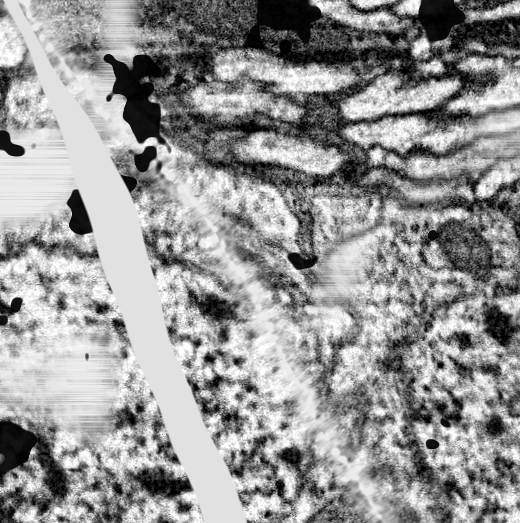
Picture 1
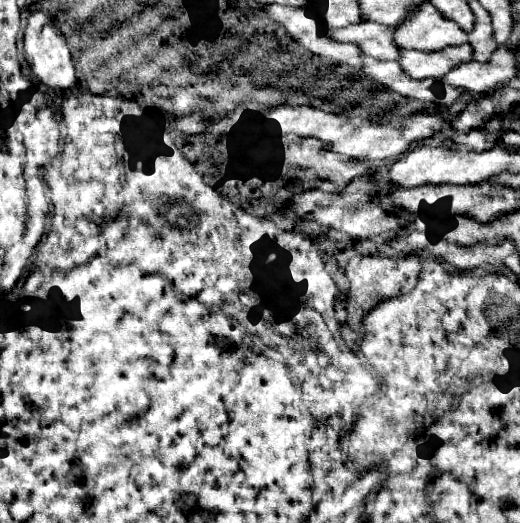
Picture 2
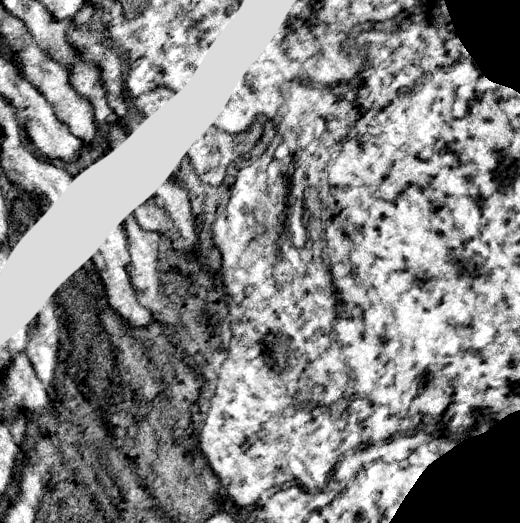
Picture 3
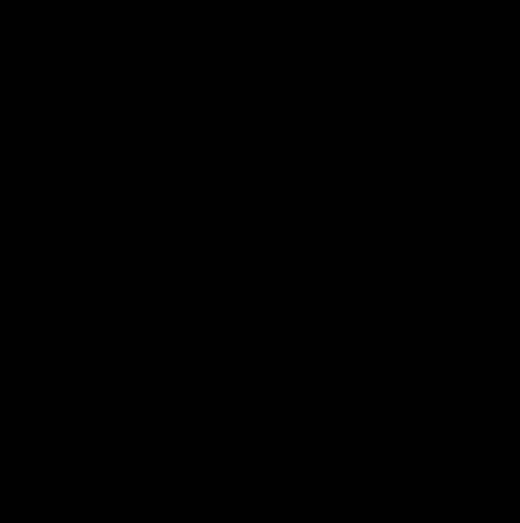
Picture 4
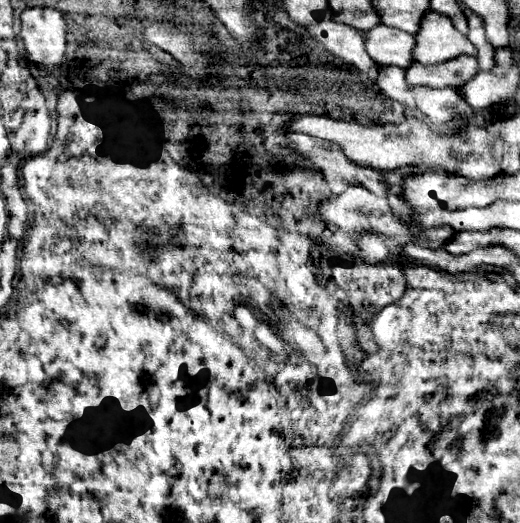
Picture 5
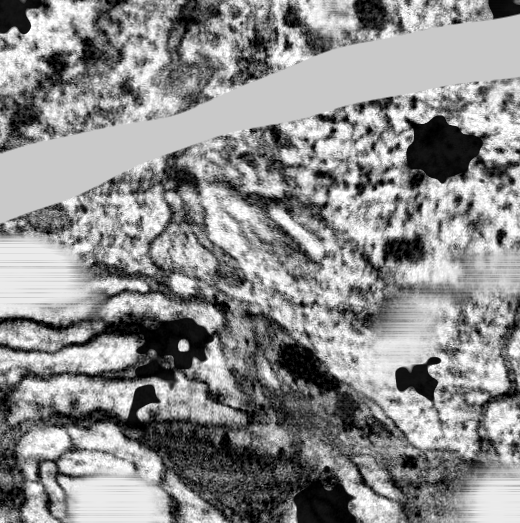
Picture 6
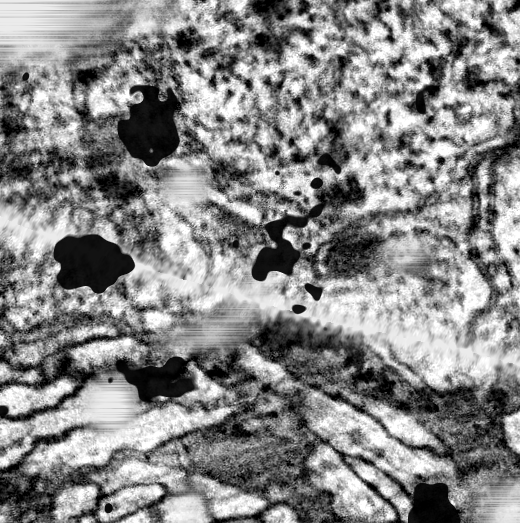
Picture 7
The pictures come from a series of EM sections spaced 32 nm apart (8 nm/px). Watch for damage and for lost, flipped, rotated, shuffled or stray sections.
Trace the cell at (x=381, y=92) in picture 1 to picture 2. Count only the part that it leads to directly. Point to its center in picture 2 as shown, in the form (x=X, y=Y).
(x=428, y=166)

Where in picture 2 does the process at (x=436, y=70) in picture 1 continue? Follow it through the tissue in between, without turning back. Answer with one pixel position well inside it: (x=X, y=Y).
(x=365, y=141)

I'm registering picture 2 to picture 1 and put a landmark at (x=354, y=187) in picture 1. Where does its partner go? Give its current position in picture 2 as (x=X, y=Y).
(x=396, y=251)

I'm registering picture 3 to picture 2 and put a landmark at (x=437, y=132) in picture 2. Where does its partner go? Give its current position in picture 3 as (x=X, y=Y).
(x=17, y=150)

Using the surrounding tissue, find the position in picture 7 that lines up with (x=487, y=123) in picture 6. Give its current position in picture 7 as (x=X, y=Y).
(x=393, y=48)

